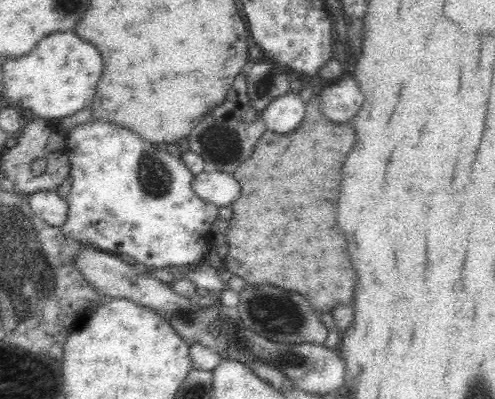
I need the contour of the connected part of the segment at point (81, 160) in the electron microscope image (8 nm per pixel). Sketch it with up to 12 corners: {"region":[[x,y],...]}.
{"region":[[65,129],[59,228],[146,270],[200,262],[218,206],[132,129]]}

